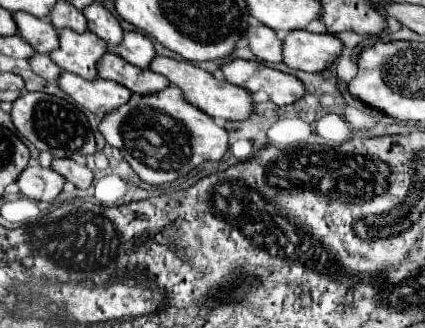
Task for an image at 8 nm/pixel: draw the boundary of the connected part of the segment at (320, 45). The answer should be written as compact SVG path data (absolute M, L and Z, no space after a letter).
M294 30L284 38L284 62L294 70L322 72L344 50L344 44L334 34L312 34Z

